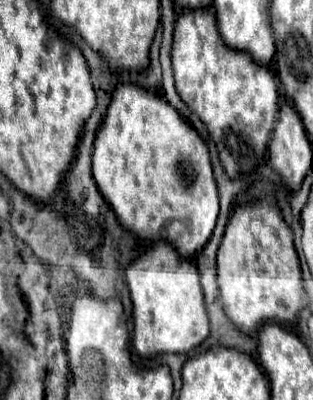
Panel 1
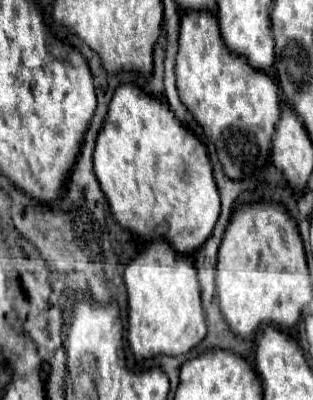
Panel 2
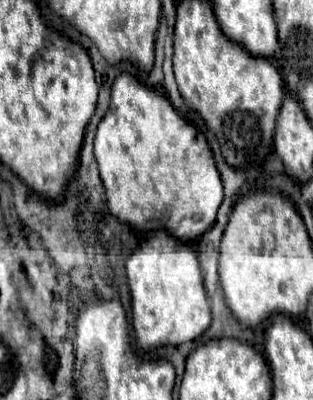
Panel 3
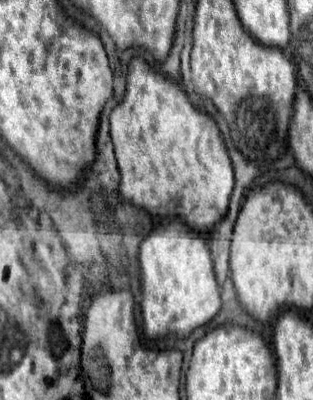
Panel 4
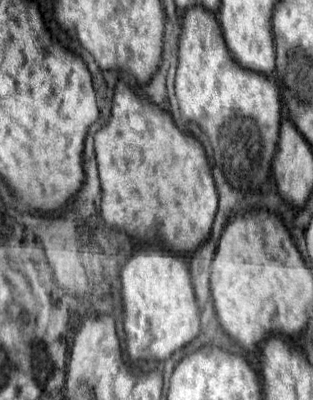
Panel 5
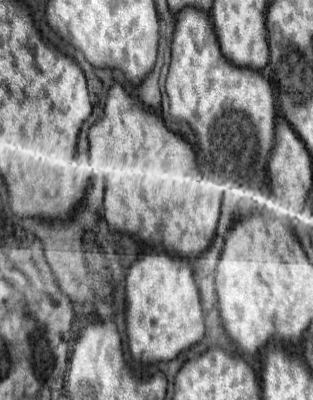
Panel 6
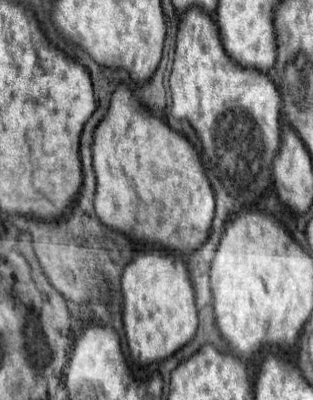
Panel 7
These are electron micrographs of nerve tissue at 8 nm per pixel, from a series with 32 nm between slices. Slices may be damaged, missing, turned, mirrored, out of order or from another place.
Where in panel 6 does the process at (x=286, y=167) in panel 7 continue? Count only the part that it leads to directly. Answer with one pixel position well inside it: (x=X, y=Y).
(x=291, y=171)

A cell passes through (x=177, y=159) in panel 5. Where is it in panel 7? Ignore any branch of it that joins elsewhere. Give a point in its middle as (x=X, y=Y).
(x=151, y=184)

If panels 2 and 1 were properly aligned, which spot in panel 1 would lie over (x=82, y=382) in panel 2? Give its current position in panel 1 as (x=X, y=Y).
(x=84, y=383)

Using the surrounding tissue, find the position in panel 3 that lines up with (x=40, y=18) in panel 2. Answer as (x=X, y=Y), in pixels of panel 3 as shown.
(x=37, y=8)

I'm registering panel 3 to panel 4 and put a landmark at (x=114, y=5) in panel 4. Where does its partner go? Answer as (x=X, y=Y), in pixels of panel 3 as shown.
(x=100, y=20)

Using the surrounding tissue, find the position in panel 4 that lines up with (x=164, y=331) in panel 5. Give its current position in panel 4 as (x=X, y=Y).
(x=182, y=309)

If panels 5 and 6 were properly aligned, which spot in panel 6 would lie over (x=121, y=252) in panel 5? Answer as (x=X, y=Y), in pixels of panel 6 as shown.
(x=128, y=255)

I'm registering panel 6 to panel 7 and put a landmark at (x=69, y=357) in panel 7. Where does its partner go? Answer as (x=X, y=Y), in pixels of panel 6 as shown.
(x=70, y=359)

